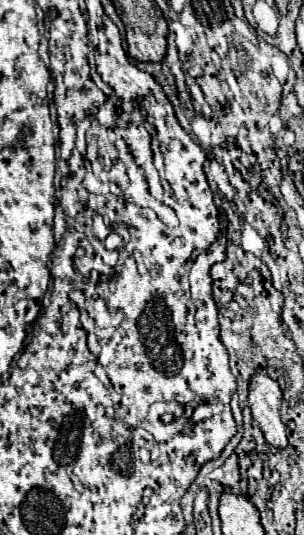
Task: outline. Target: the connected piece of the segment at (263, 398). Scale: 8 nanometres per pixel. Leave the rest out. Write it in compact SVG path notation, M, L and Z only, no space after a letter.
M255 374L251 378L247 402L253 420L259 424L265 440L275 448L287 448L287 430L279 416L281 400L283 400L281 388L273 378L265 374Z

